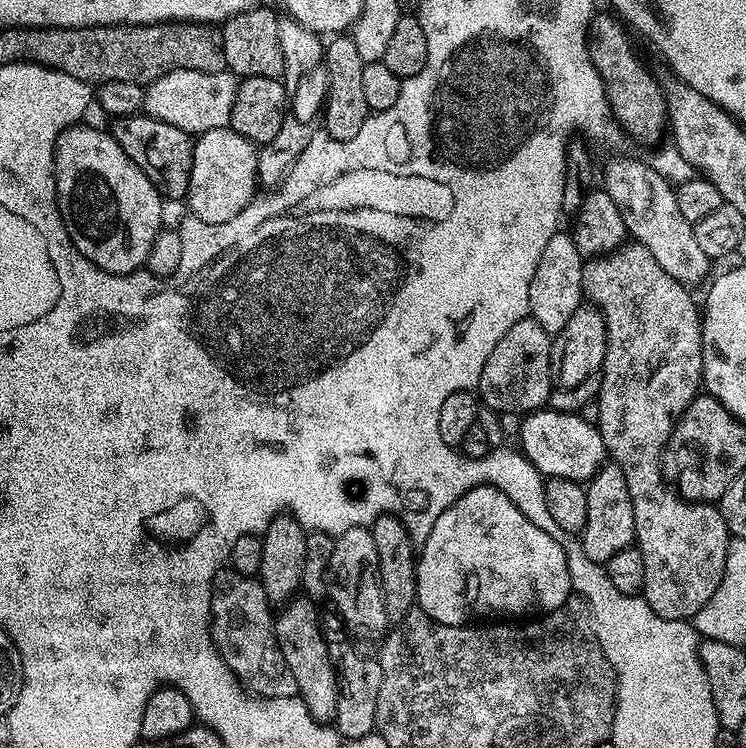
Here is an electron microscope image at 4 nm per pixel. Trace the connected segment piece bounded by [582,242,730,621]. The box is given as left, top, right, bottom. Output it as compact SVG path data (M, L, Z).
M625 242L606 256L585 259L582 290L585 297L600 309L606 322L606 358L600 372L600 394L596 397L598 427L605 453L611 463L622 470L626 490L630 490L636 527L634 544L640 549L646 566L642 595L650 610L664 620L691 621L718 590L726 570L730 543L730 533L719 507L712 502L685 500L670 487L662 467L664 450L680 415L702 388L702 312L697 301L696 304L692 301L688 293L691 291L658 266L658 258L654 258L646 246L635 242Z

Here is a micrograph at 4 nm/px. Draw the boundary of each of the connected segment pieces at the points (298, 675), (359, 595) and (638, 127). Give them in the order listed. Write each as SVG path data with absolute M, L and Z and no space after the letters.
M303 594L289 600L279 609L274 620L276 641L282 650L282 658L286 658L286 666L290 666L290 674L294 674L296 690L300 700L306 702L306 710L310 710L310 714L318 721L332 722L338 710L338 682L330 662L328 640L320 629L320 616L316 608L317 601L309 600Z
M351 528L336 537L334 554L330 554L328 563L327 599L332 600L333 606L340 611L345 626L353 632L351 635L357 641L379 641L389 631L390 621L380 581L378 546L374 546L374 538L368 528Z
M597 11L588 21L588 49L590 62L598 70L608 95L612 115L621 129L625 128L640 140L656 140L666 132L668 107L664 101L664 89L659 79L655 80L644 69L644 60L632 45L633 33L623 20L611 11Z

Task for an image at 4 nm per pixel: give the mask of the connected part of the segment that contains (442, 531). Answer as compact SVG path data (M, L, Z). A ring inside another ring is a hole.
M495 484L474 486L470 490L466 490L466 494L462 494L462 498L458 498L458 502L454 502L446 510L442 510L442 514L438 514L438 522L434 522L430 534L423 540L418 552L416 604L434 622L442 622L446 626L458 626L459 624L468 626L473 622L488 622L493 618L539 618L558 610L572 595L572 579L562 546L558 546L558 542L554 542L554 538L550 538L550 534L546 534L546 530L538 530L538 526L534 526L534 522L530 522L530 518L526 518L526 514L522 514L522 510L518 510L518 506L514 506L510 497L502 494L502 490Z

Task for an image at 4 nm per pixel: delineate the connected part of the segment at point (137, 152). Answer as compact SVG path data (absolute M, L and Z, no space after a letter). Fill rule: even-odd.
M147 114L118 116L111 123L112 137L118 142L118 146L122 146L122 150L126 150L126 158L133 160L138 170L142 170L142 174L150 178L152 185L160 191L161 197L169 201L183 201L188 195L193 137L178 130L178 126L170 126L170 122L162 122Z

